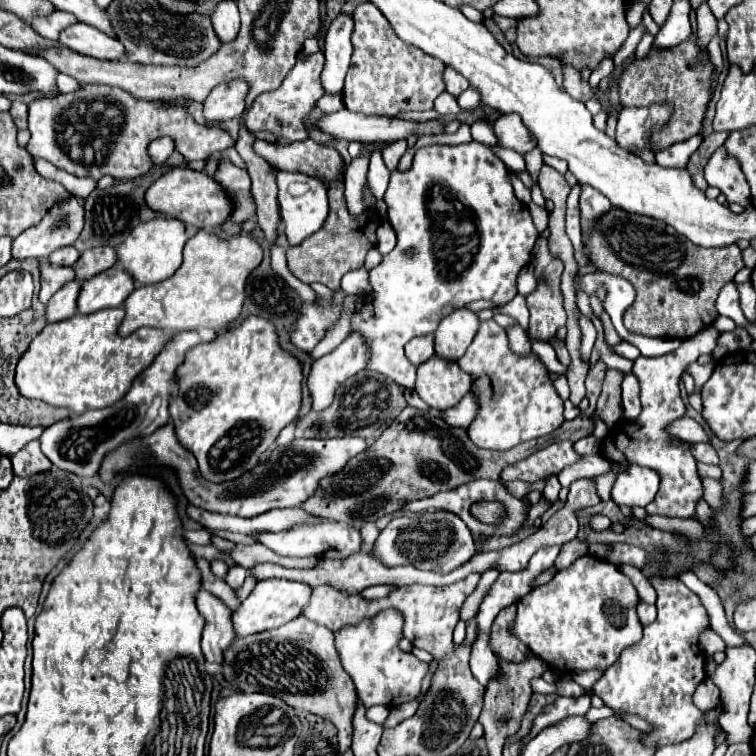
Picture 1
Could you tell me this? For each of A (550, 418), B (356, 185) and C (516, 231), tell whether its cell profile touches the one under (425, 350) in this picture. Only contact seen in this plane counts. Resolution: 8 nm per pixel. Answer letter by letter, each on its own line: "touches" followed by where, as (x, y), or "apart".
A: apart
B: apart
C: touches (409, 341)

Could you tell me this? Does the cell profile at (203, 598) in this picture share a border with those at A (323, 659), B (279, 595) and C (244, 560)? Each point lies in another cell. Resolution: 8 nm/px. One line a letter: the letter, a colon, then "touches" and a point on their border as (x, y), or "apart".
A: touches (228, 649)
B: touches (233, 624)
C: apart

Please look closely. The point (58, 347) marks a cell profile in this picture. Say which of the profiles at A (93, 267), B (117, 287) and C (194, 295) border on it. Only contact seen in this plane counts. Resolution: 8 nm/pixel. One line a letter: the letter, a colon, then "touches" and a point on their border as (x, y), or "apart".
A: apart
B: touches (98, 309)
C: touches (138, 327)

